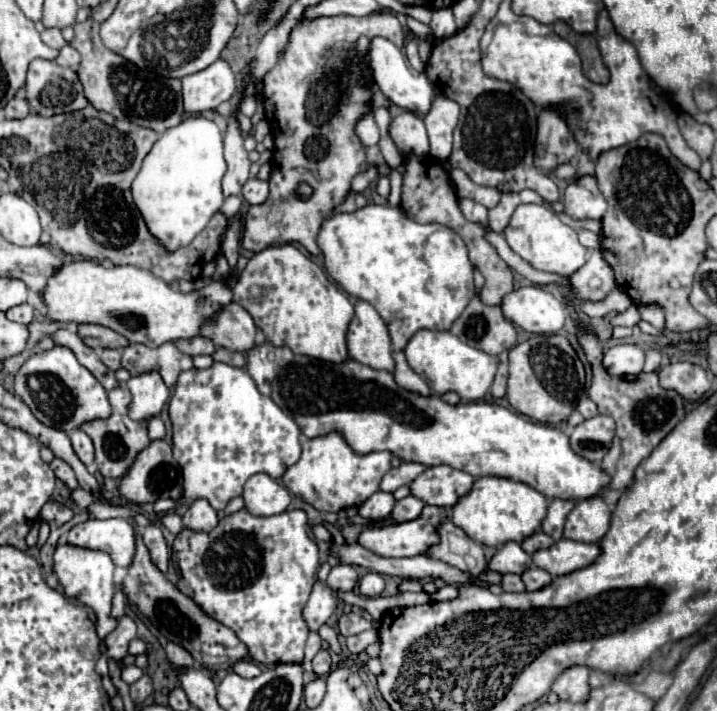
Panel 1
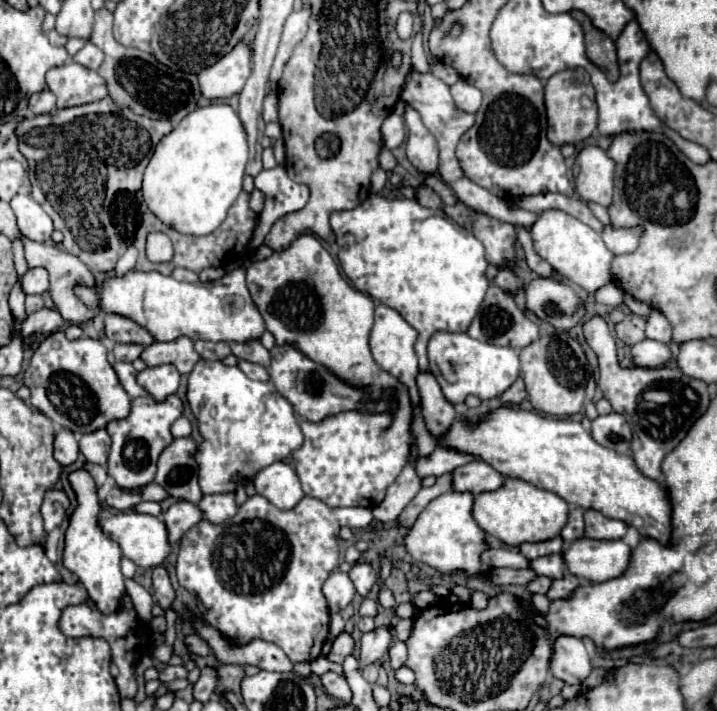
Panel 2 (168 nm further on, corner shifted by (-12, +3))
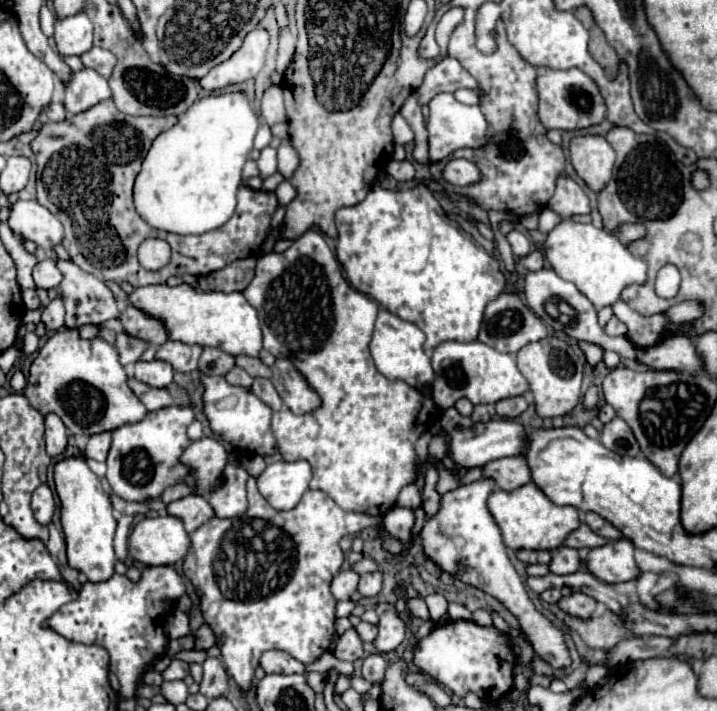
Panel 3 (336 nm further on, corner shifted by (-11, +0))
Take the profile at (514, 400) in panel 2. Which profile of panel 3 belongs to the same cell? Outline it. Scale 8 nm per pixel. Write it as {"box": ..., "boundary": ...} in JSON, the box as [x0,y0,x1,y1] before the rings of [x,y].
{"box":[495,396,527,418],"boundary":[[[513,396],[513,398],[499,400],[495,404],[495,408],[497,408],[497,416],[501,416],[501,418],[515,418],[521,412],[527,410],[527,400],[525,400],[525,396]]]}

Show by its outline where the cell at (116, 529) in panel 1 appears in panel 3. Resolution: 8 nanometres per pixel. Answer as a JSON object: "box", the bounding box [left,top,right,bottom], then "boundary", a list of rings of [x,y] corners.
{"box":[129,516,189,566],"boundary":[[[147,516],[129,534],[129,554],[145,566],[169,566],[183,560],[189,548],[189,534],[183,522],[173,516]]]}

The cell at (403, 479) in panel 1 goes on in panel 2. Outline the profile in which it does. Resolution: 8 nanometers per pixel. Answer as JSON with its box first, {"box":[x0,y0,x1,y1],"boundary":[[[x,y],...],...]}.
{"box":[418,447,476,477],"boundary":[[[436,447],[434,453],[430,457],[422,457],[418,461],[418,475],[420,477],[428,477],[428,475],[444,475],[448,471],[454,471],[456,467],[460,465],[466,465],[470,461],[474,461],[476,457],[474,455],[468,455],[468,453],[460,453],[456,449],[450,449],[450,447]]]}

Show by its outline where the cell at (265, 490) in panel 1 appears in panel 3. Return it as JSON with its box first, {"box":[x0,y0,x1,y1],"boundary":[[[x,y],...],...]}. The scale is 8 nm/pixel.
{"box":[257,462,311,510],"boundary":[[[273,462],[257,478],[261,496],[275,510],[291,510],[309,488],[311,466],[307,462]]]}

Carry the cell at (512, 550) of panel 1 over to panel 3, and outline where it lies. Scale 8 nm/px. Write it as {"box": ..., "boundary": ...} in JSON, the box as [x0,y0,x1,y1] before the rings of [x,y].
{"box":[549,546,581,576],"boundary":[[[567,546],[559,548],[559,550],[553,554],[553,560],[551,560],[551,564],[549,564],[549,570],[551,570],[553,574],[559,574],[559,576],[581,570],[579,550],[567,548]]]}

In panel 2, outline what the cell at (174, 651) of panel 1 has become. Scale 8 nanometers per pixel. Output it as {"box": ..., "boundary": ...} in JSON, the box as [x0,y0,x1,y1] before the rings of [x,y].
{"box":[186,635,210,655],"boundary":[[[188,635],[186,637],[186,645],[188,645],[188,649],[190,649],[190,653],[192,655],[208,655],[208,651],[210,651],[210,647],[208,647],[208,643],[200,637],[200,635]]]}

